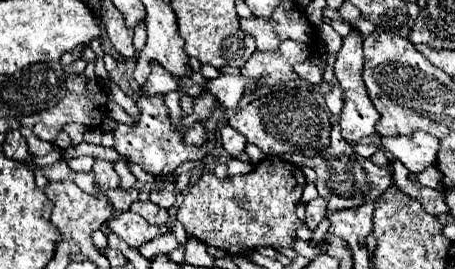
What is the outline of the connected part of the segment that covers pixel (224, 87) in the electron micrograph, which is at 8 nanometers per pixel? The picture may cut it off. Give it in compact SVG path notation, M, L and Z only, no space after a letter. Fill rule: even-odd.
M194 72L190 78L192 78L196 84L206 86L208 92L214 94L228 110L232 110L232 108L242 100L244 88L250 88L250 86L256 84L254 80L246 80L246 78L230 76L230 74L220 74L218 78L214 78L214 80L210 80L210 82L208 82L200 72Z

